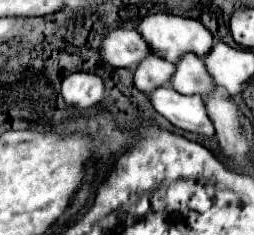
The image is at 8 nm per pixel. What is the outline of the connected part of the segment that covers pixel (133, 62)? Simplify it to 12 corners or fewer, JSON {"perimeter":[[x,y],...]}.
{"perimeter":[[136,28],[112,30],[102,58],[134,68],[150,48]]}

